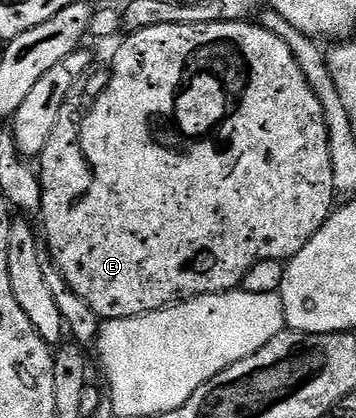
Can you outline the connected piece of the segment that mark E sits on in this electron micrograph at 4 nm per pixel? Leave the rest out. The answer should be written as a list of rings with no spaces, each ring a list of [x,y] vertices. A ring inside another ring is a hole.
[[[220,20],[212,24],[150,26],[150,30],[138,30],[123,38],[125,40],[112,60],[112,77],[93,102],[92,109],[77,124],[69,118],[61,119],[38,157],[42,190],[38,219],[44,223],[42,240],[47,255],[50,260],[52,255],[51,263],[62,274],[70,290],[74,290],[101,321],[144,316],[194,296],[239,289],[252,268],[267,260],[287,262],[296,256],[298,250],[322,230],[338,200],[322,102],[318,102],[318,94],[310,90],[302,66],[298,66],[294,54],[290,54],[290,46],[286,46],[278,34],[270,34],[270,30],[258,22]]]

